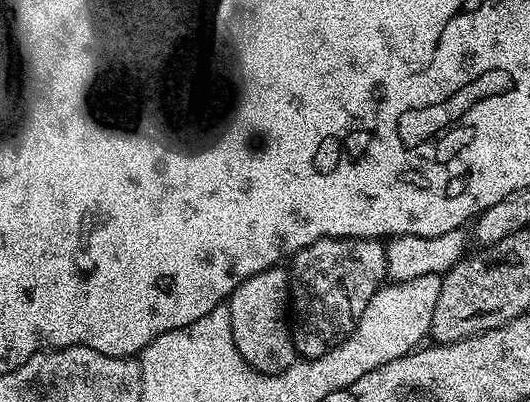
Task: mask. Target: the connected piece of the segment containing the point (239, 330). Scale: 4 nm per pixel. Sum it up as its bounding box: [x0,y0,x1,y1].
[227,265,295,374]

